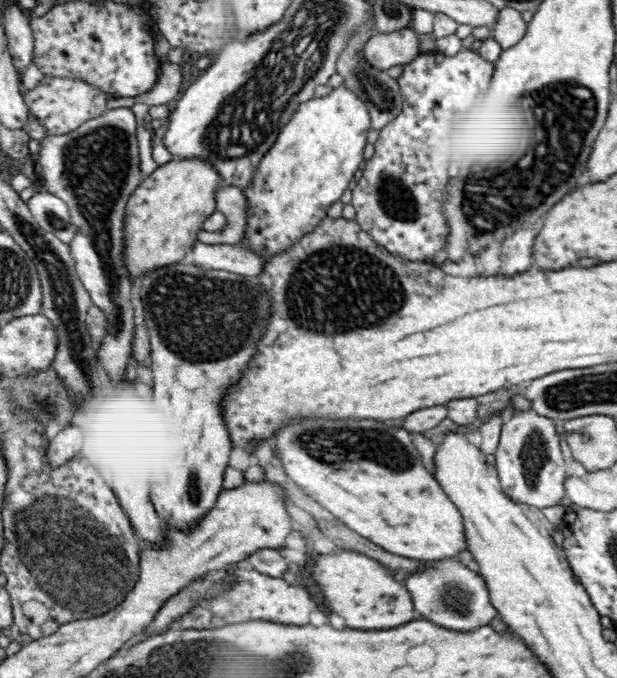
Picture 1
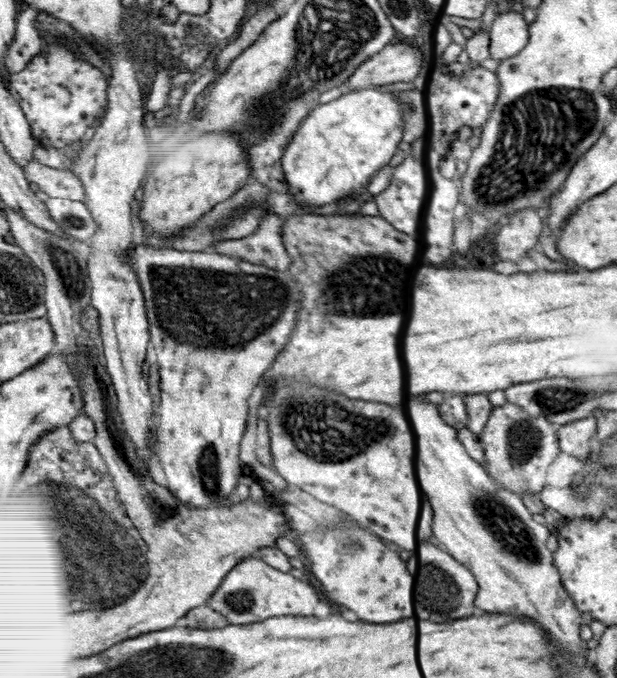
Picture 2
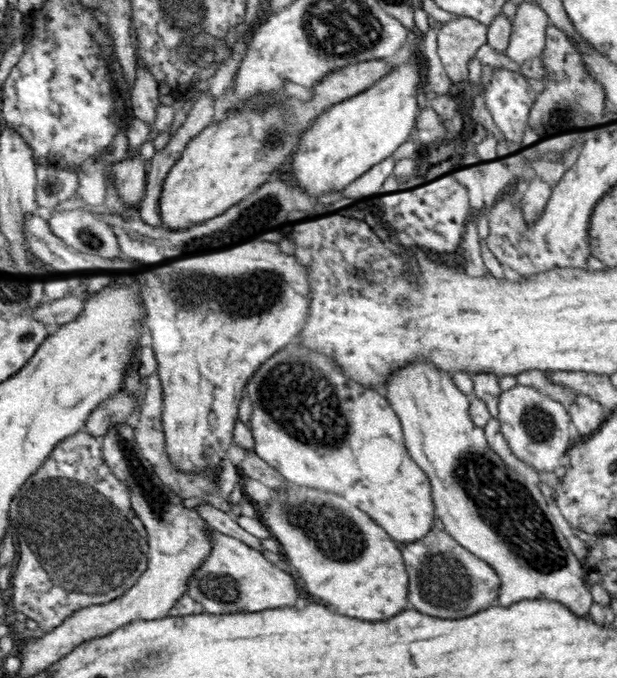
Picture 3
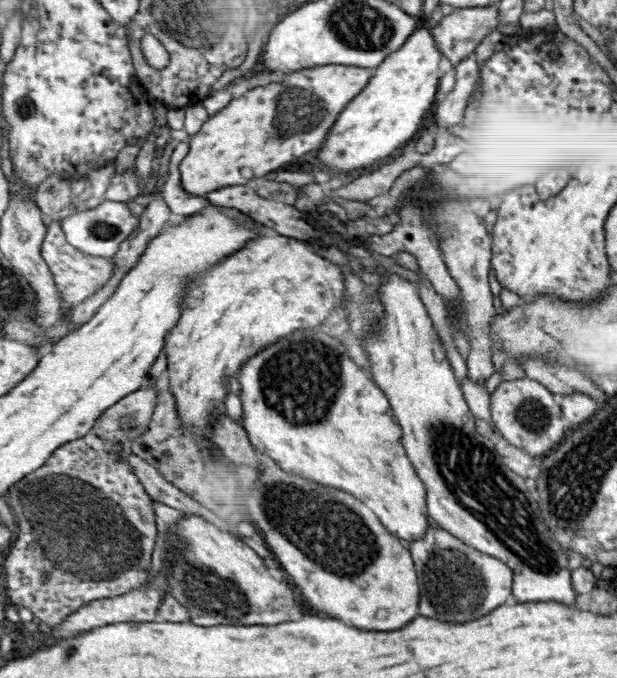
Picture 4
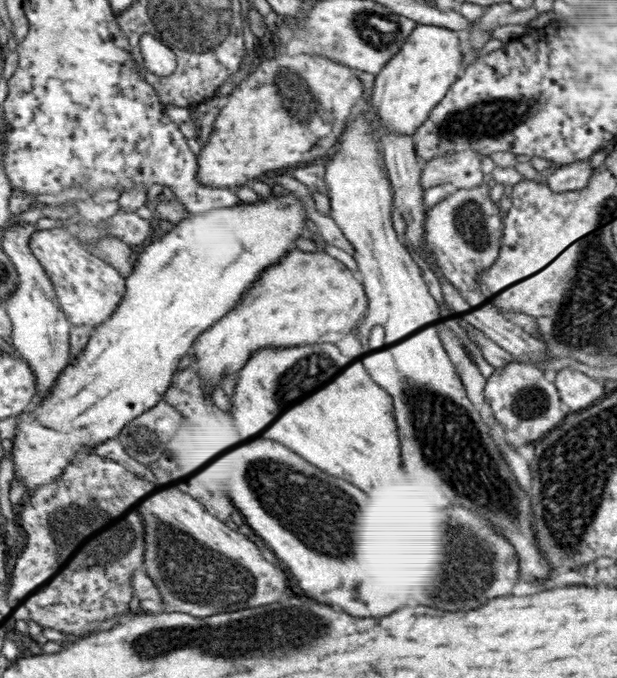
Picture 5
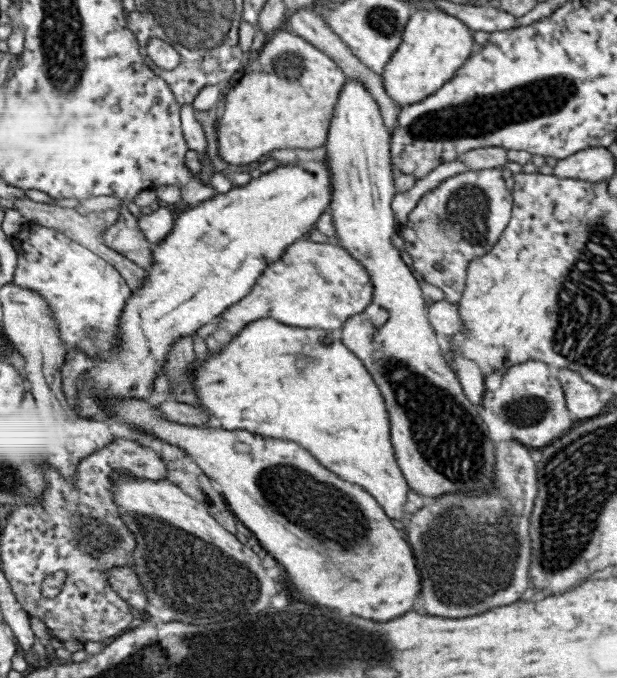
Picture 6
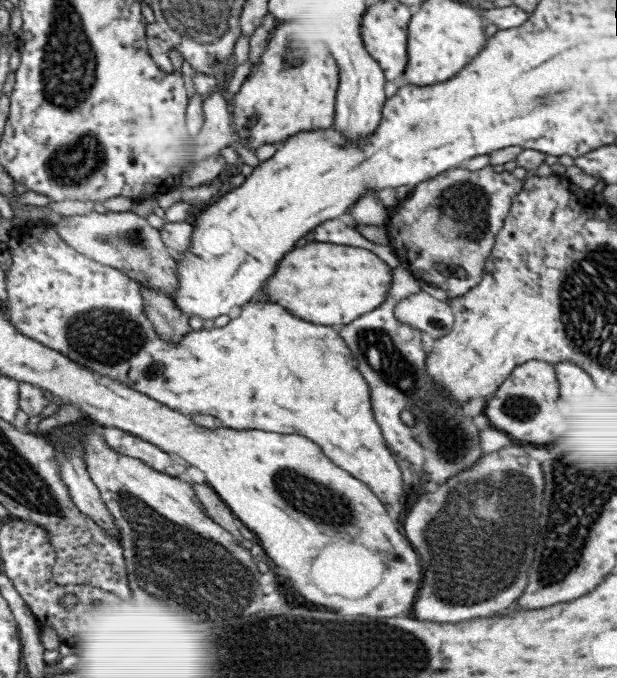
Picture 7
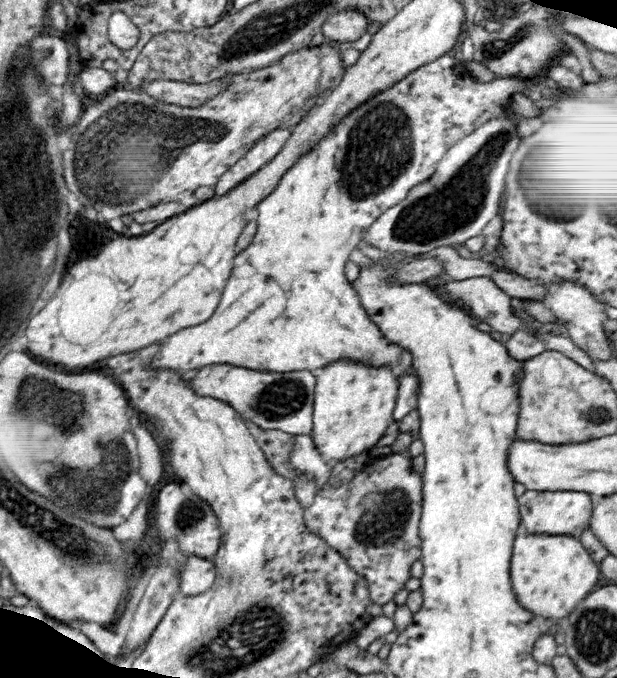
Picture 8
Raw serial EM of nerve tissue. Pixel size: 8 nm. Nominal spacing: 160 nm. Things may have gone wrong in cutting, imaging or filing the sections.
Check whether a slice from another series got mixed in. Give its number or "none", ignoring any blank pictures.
none

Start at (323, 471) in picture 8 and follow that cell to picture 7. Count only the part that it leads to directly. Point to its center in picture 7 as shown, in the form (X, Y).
(420, 311)

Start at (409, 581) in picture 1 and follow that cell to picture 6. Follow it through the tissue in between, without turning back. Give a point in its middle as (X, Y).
(472, 551)

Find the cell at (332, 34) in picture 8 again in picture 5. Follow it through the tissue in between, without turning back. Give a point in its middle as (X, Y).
(12, 384)

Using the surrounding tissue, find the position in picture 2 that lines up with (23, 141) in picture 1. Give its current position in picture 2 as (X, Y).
(19, 143)

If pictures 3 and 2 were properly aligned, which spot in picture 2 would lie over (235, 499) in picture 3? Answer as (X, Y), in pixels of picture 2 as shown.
(245, 510)

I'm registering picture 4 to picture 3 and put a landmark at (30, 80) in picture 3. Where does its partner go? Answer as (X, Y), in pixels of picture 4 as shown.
(29, 71)

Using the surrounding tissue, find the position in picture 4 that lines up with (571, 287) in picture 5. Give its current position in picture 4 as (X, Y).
(573, 292)

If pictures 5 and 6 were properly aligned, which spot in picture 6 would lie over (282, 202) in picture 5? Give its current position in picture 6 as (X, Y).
(277, 195)

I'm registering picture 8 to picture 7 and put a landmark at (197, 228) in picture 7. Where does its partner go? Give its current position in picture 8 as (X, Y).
(452, 271)

